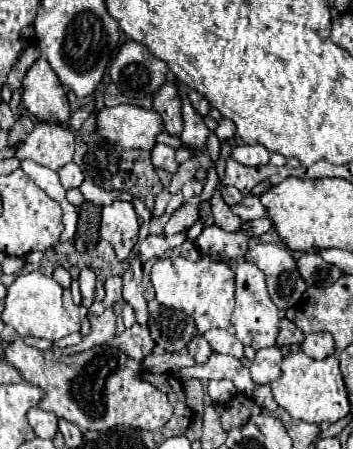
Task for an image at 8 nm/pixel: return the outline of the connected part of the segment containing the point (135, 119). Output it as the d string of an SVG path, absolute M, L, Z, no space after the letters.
M137 105L103 107L97 115L99 133L121 145L123 149L151 151L157 143L157 135L165 131L163 119L155 109L143 109Z

